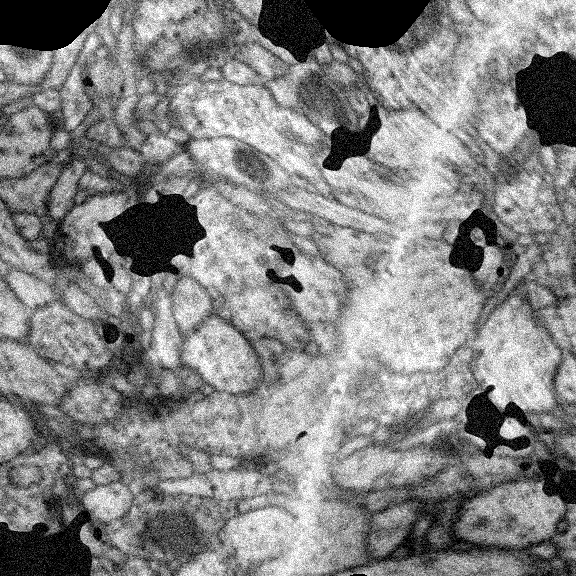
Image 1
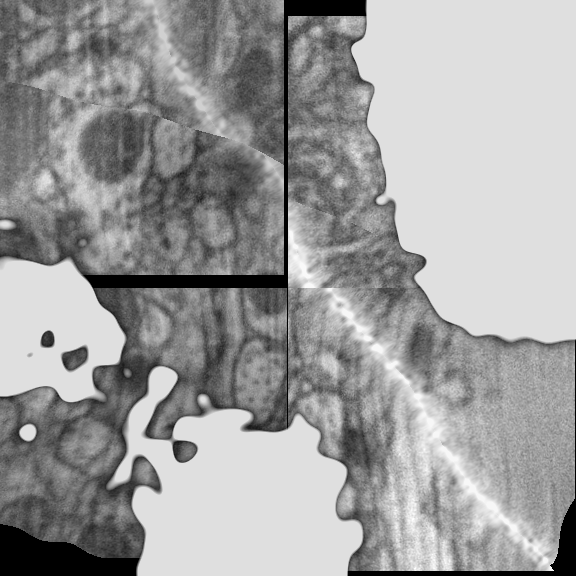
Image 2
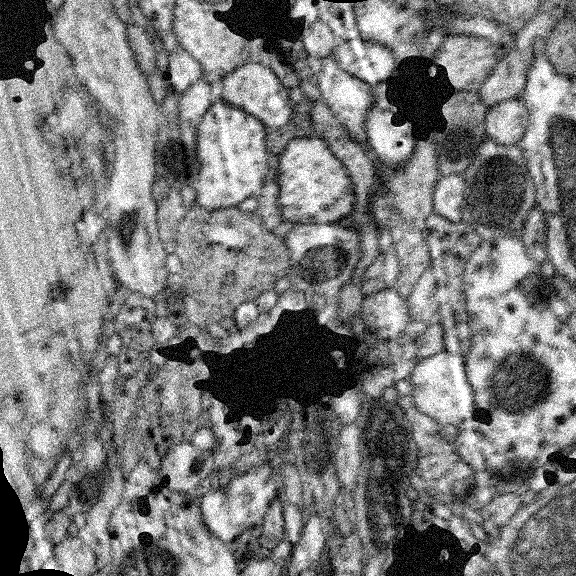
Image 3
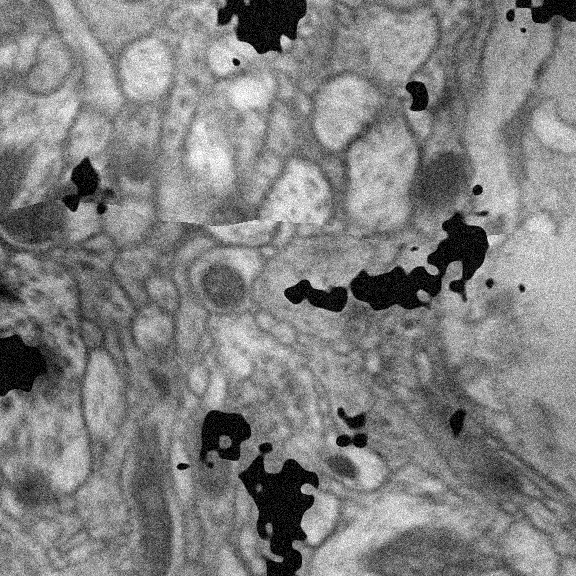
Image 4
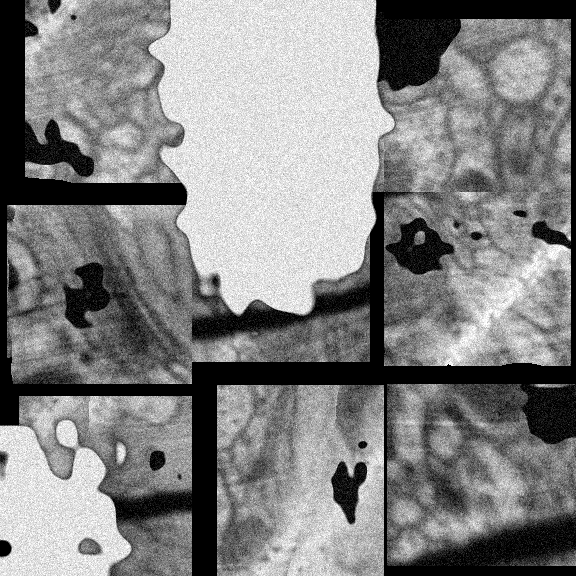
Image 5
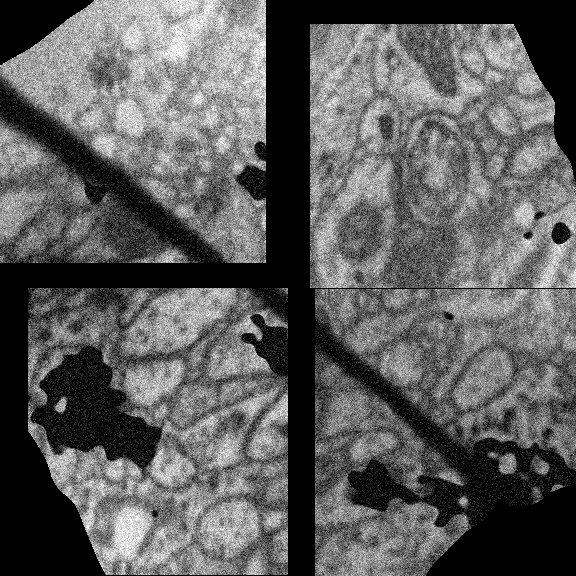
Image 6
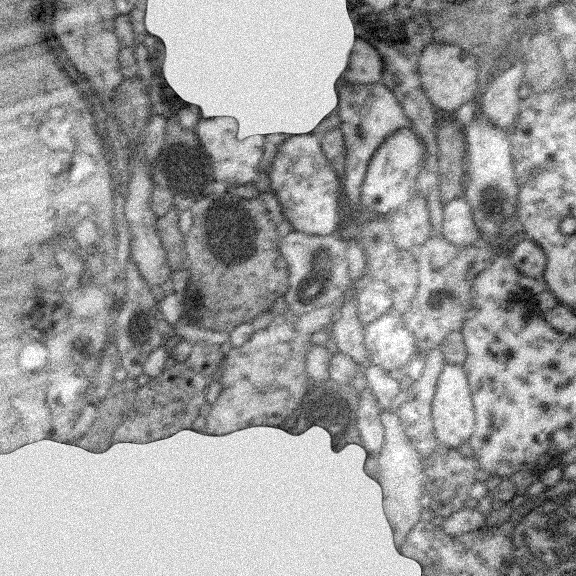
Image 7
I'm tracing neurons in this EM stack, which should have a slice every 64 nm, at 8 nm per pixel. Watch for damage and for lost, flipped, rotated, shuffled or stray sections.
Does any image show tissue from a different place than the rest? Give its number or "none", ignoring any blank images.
1

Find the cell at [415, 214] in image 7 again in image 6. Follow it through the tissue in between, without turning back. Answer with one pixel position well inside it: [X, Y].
[347, 411]

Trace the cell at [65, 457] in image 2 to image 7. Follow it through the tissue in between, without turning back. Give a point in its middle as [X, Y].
[449, 75]

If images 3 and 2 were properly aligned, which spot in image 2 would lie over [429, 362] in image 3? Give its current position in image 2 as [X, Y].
[179, 167]

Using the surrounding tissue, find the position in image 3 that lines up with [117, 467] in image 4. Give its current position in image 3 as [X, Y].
[420, 444]

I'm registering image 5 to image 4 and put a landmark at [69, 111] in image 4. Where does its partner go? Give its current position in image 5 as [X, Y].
[440, 114]

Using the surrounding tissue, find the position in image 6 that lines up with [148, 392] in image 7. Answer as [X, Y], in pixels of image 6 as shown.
[240, 109]

